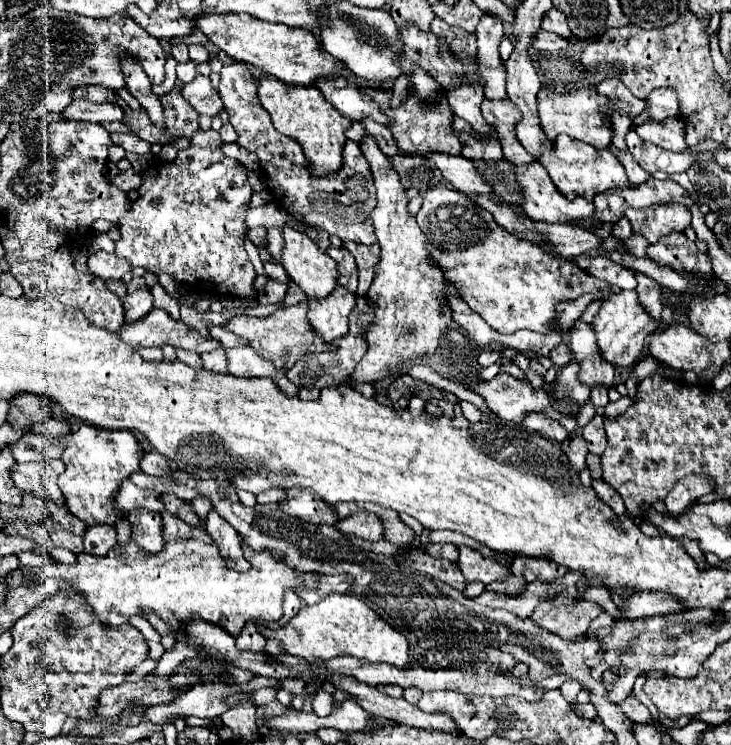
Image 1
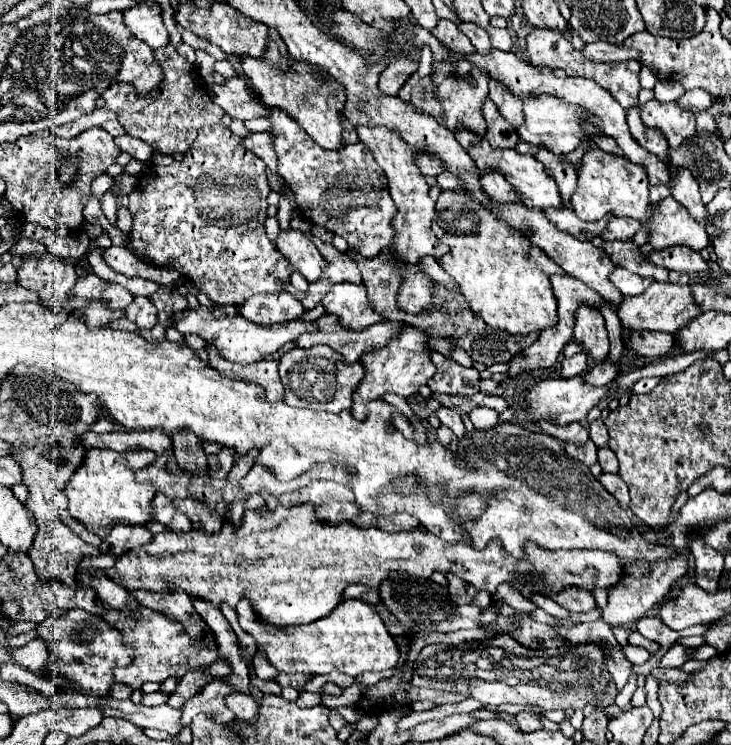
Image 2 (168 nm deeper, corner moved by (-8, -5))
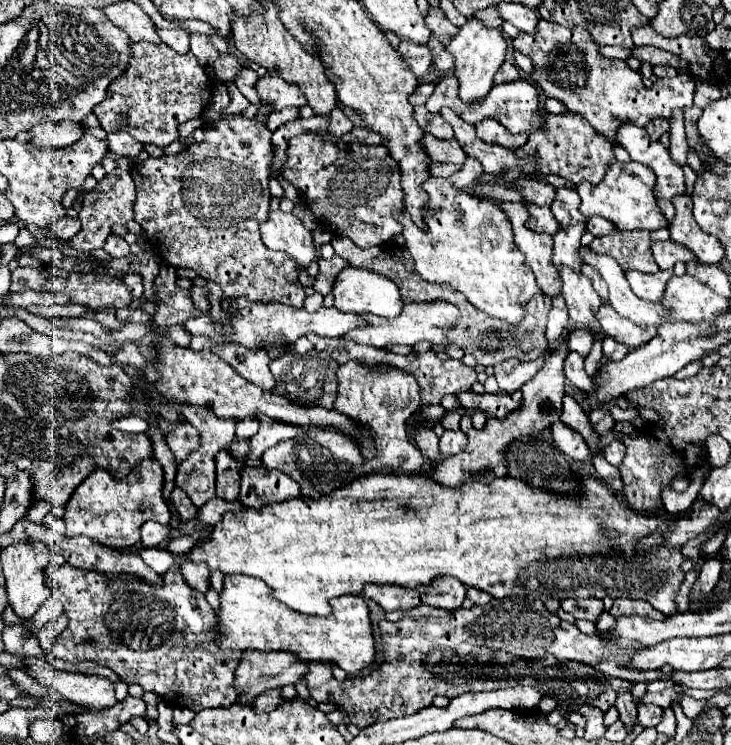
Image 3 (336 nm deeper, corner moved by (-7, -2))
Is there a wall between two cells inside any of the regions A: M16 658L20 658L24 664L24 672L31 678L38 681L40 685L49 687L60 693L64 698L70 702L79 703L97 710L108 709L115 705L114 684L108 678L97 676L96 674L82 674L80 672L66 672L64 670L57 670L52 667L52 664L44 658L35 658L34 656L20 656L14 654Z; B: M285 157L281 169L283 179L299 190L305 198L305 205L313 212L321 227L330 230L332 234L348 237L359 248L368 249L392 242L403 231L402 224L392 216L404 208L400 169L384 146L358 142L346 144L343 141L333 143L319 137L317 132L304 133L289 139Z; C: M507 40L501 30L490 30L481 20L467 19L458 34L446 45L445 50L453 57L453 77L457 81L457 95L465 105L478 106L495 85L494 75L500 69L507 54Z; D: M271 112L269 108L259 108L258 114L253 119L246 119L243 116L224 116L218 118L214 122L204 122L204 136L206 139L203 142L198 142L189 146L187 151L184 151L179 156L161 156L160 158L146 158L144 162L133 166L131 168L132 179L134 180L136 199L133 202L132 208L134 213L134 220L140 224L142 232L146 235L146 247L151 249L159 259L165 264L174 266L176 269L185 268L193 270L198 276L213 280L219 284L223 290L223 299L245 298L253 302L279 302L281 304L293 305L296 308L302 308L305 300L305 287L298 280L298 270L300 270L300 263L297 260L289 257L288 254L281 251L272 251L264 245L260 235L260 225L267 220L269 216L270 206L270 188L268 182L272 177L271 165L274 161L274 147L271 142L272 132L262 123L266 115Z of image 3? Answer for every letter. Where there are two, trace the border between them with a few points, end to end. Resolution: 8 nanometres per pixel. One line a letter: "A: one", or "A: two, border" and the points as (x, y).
A: one
B: one
C: one
D: one

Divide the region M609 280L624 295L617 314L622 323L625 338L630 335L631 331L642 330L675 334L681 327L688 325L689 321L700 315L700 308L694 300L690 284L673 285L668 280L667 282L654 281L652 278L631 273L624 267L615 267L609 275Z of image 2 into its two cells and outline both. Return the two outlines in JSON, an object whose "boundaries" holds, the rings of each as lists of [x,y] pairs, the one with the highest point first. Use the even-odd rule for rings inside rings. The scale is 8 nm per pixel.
{"boundaries":[[[[615,267],[609,275],[609,280],[627,297],[640,295],[654,282],[652,278],[640,277],[624,267]]],[[[667,280],[667,282],[654,281],[640,295],[624,296],[617,314],[624,330],[623,335],[627,338],[631,331],[640,332],[642,330],[675,334],[681,327],[688,325],[689,321],[700,315],[700,308],[697,301],[694,300],[690,284],[673,285]]]]}

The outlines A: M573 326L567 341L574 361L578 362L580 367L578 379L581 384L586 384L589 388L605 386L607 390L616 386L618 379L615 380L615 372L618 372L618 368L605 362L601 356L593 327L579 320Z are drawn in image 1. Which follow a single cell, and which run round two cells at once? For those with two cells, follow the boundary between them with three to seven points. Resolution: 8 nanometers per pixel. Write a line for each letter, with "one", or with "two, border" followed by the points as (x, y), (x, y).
A: one

